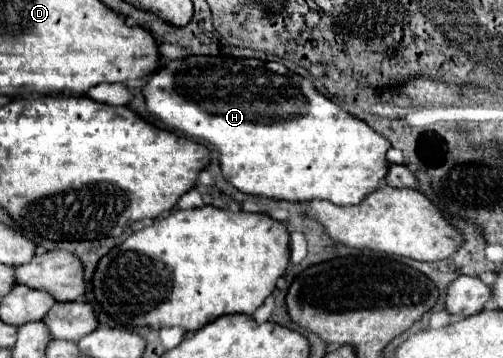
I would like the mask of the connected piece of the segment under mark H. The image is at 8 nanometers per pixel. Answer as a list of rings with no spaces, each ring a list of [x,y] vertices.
[[[190,56],[184,62],[174,60],[170,64],[166,64],[164,68],[160,68],[158,72],[154,72],[148,78],[146,88],[142,90],[144,98],[146,98],[146,106],[150,112],[154,112],[168,130],[192,138],[192,140],[200,140],[206,144],[212,144],[220,150],[220,164],[222,164],[222,174],[224,178],[236,186],[238,190],[246,192],[246,194],[254,194],[254,196],[266,196],[266,198],[278,198],[278,200],[290,200],[290,202],[310,202],[310,200],[330,200],[332,204],[338,206],[350,206],[350,204],[360,204],[362,198],[366,198],[370,192],[378,190],[388,174],[388,160],[386,160],[386,152],[390,150],[390,142],[386,138],[382,138],[380,134],[376,134],[364,120],[344,112],[338,104],[334,104],[332,100],[328,100],[324,94],[320,94],[314,84],[306,78],[302,78],[300,74],[288,70],[282,62],[262,62],[262,60],[244,60],[244,58],[226,58],[226,56]]]

